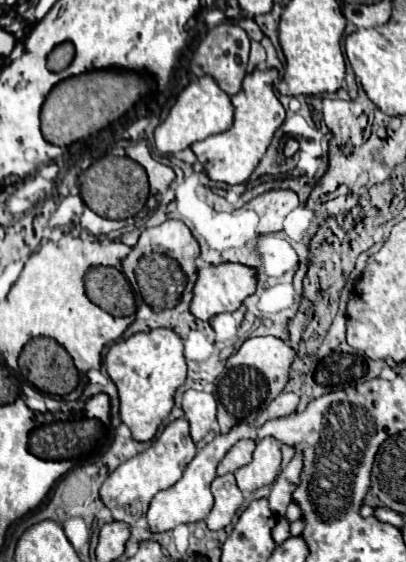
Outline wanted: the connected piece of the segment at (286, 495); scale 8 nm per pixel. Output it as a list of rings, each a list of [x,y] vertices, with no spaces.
[[[300,452],[294,454],[290,464],[278,474],[278,478],[272,484],[272,492],[268,496],[270,510],[274,514],[286,514],[286,508],[292,500],[292,492],[300,484],[300,472],[302,472],[302,456]]]

